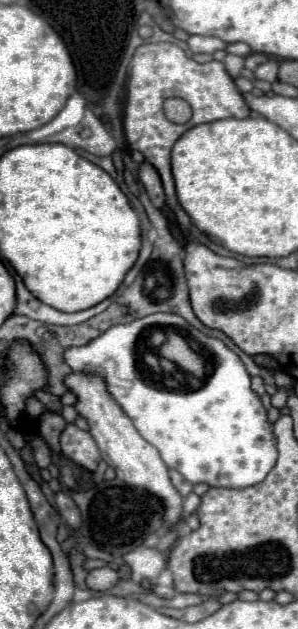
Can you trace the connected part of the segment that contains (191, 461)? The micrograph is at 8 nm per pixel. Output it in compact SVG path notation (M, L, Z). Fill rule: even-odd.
M145 316L129 324L111 326L89 344L69 348L65 360L73 372L101 376L113 400L133 420L139 434L159 450L167 468L181 472L191 484L249 488L263 482L277 462L277 442L273 438L273 424L267 420L259 394L251 388L251 376L241 358L223 340L205 336L179 320L175 326L189 332L195 342L215 356L213 370L201 382L181 382L179 388L149 384L137 372L135 346L141 332L151 328L151 322L153 316Z

